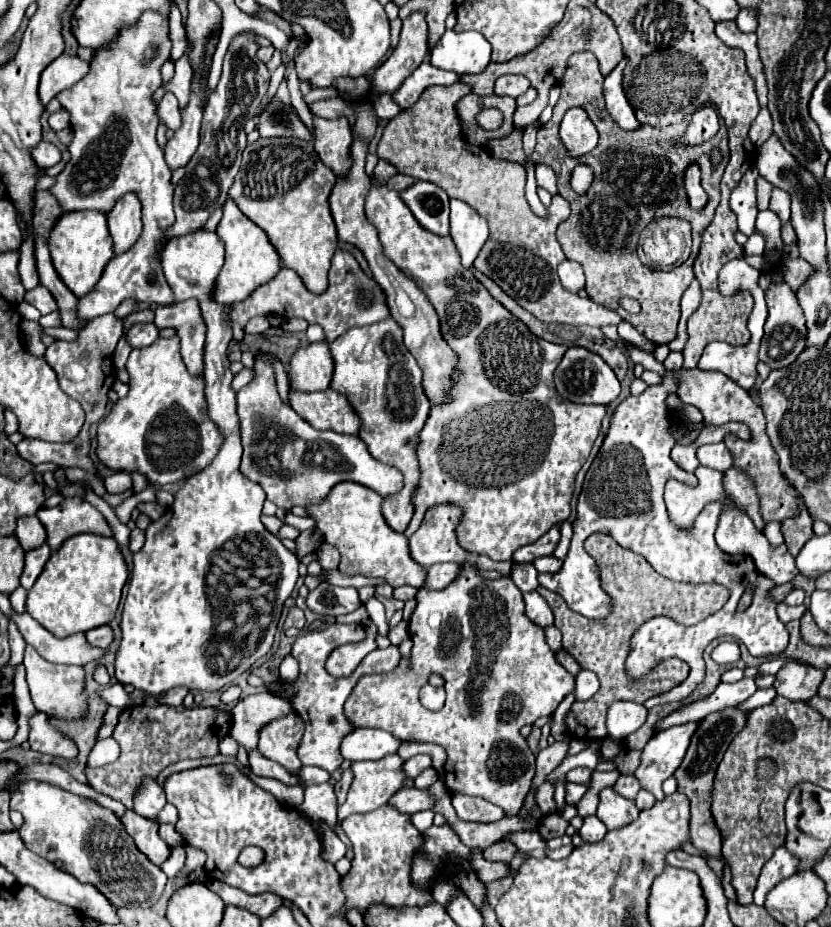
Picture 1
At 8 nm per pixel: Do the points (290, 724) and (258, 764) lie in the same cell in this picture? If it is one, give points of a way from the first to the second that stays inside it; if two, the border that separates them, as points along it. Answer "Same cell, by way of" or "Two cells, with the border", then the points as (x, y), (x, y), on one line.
Two cells, with the border (258, 747), (259, 753), (262, 753), (268, 760), (277, 762), (286, 770), (298, 775)

